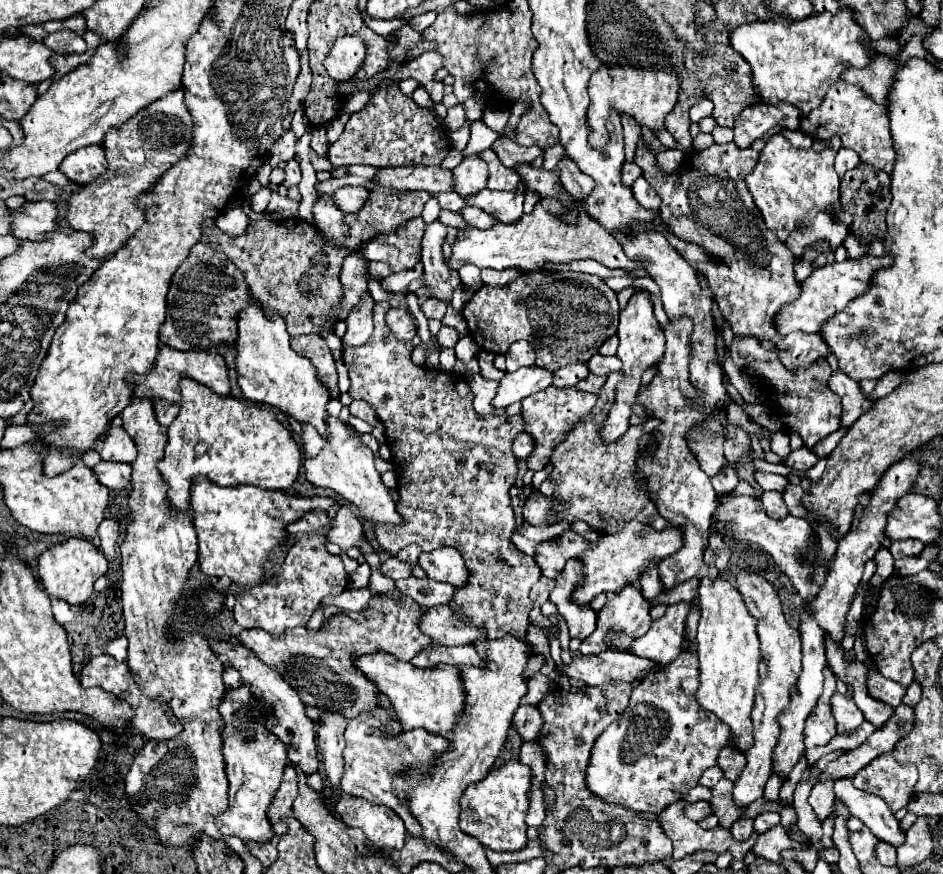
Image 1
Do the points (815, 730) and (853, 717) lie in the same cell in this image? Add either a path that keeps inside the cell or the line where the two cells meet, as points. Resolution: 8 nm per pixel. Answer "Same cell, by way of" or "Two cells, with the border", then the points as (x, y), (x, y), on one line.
Two cells, with the border (836, 691), (833, 694), (830, 703), (831, 712), (836, 722), (836, 731), (838, 733)

